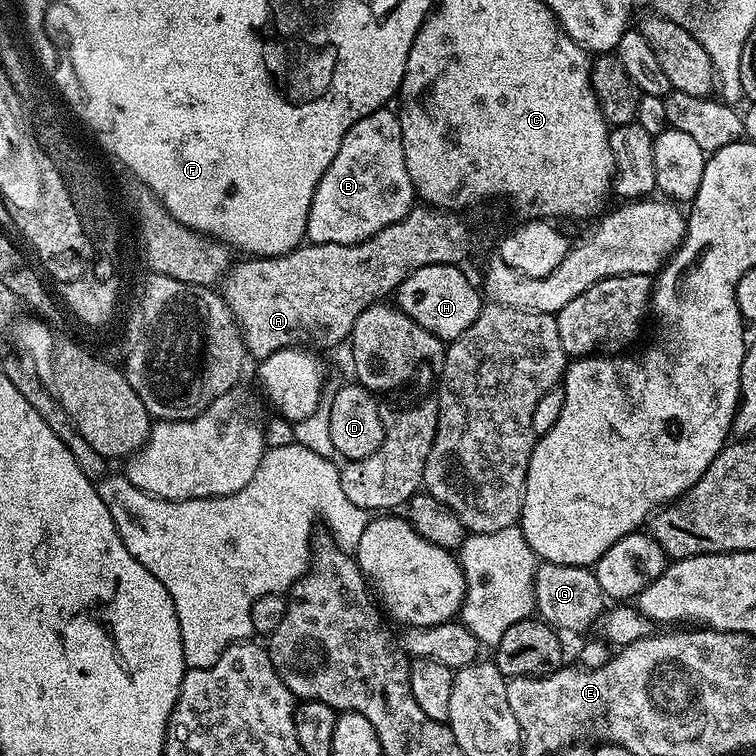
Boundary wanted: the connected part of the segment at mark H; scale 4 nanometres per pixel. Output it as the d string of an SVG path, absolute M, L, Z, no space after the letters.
M435 264L414 270L401 282L394 293L395 303L407 316L414 318L418 326L430 330L439 340L457 340L478 318L482 307L482 292L468 281L463 267L454 264Z

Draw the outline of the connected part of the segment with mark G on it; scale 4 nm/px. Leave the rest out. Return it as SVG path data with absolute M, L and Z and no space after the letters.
M541 563L534 578L534 594L539 619L564 634L586 631L606 611L604 591L598 586L598 578L591 567Z

